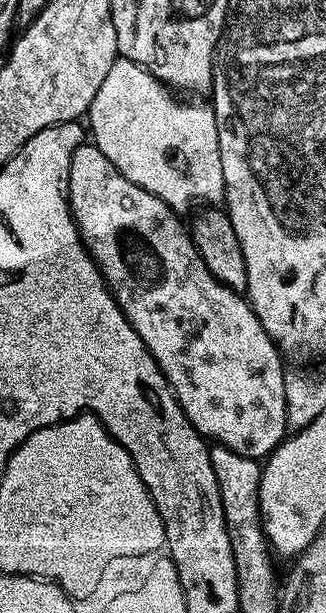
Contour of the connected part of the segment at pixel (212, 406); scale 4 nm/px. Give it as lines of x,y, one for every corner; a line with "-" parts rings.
80,145
71,154
67,178
67,202
71,204
71,215
79,227
79,236
82,237
83,244
87,246
87,252
91,254
91,259
99,268
99,272
103,274
107,288
111,290
111,295
117,301
117,305
125,313
129,325
137,329
137,337
145,341
149,353
159,362
159,370
163,372
168,385
174,391
175,399
181,405
185,417
189,417
189,421
199,430
204,439
214,441
220,447
233,449
233,453
241,453
241,457
266,460
267,456
283,442
289,431
287,406
285,405
285,381
283,380
285,359
275,342
269,337
269,333
265,333
261,321
257,321
251,304
240,292
224,285
206,268
205,261
199,256
198,249
194,247
190,230
179,220
182,218
176,211
169,205
165,205
165,201
161,201
153,193
141,189
141,185
133,185
133,181
129,181
129,177
122,175
111,164
109,157
105,157
105,153
98,151
94,145

